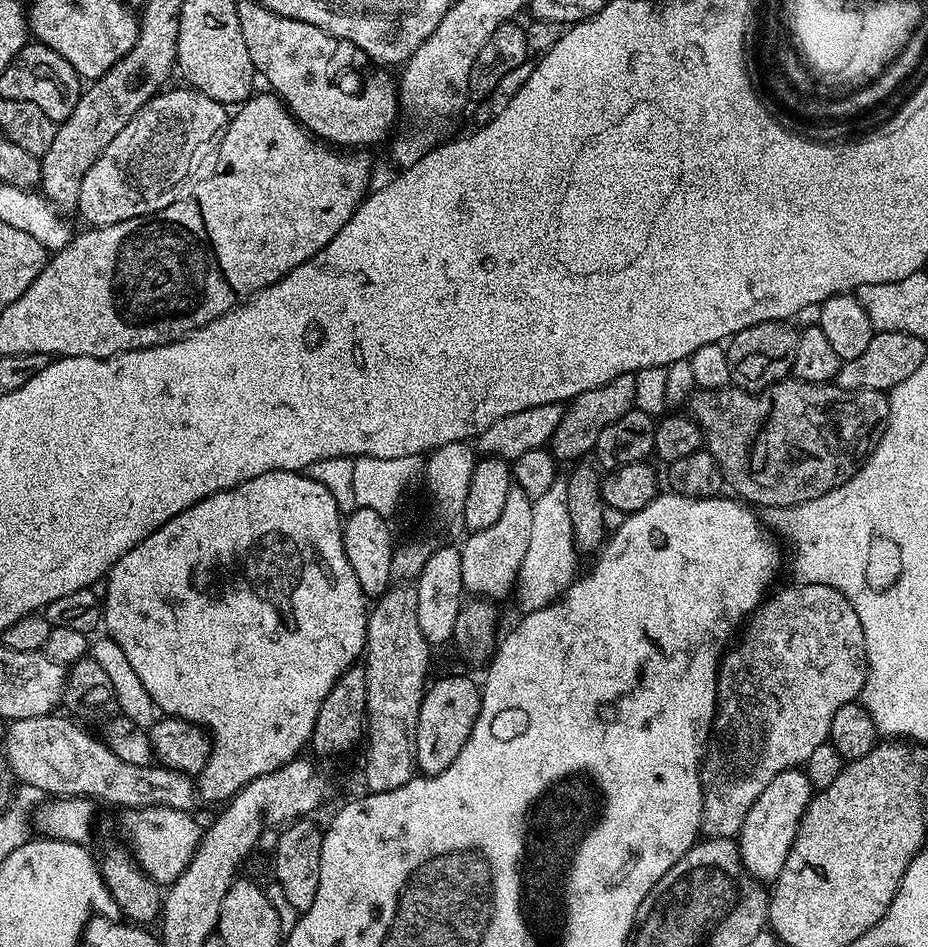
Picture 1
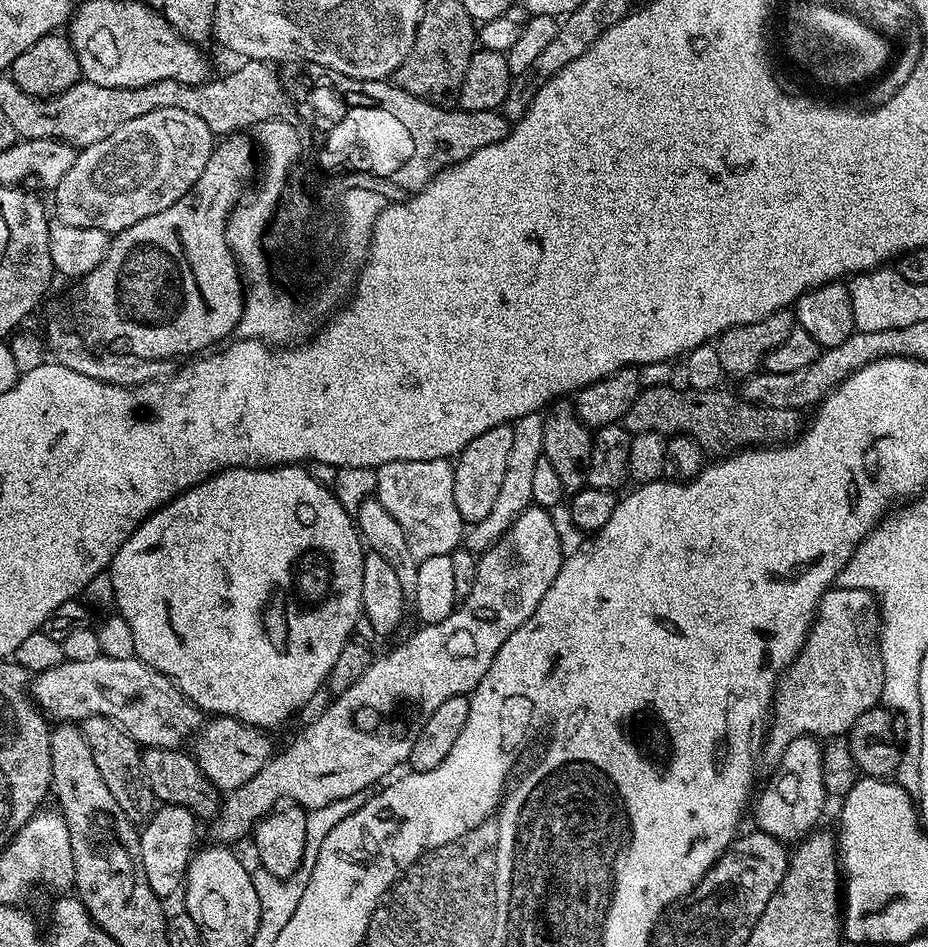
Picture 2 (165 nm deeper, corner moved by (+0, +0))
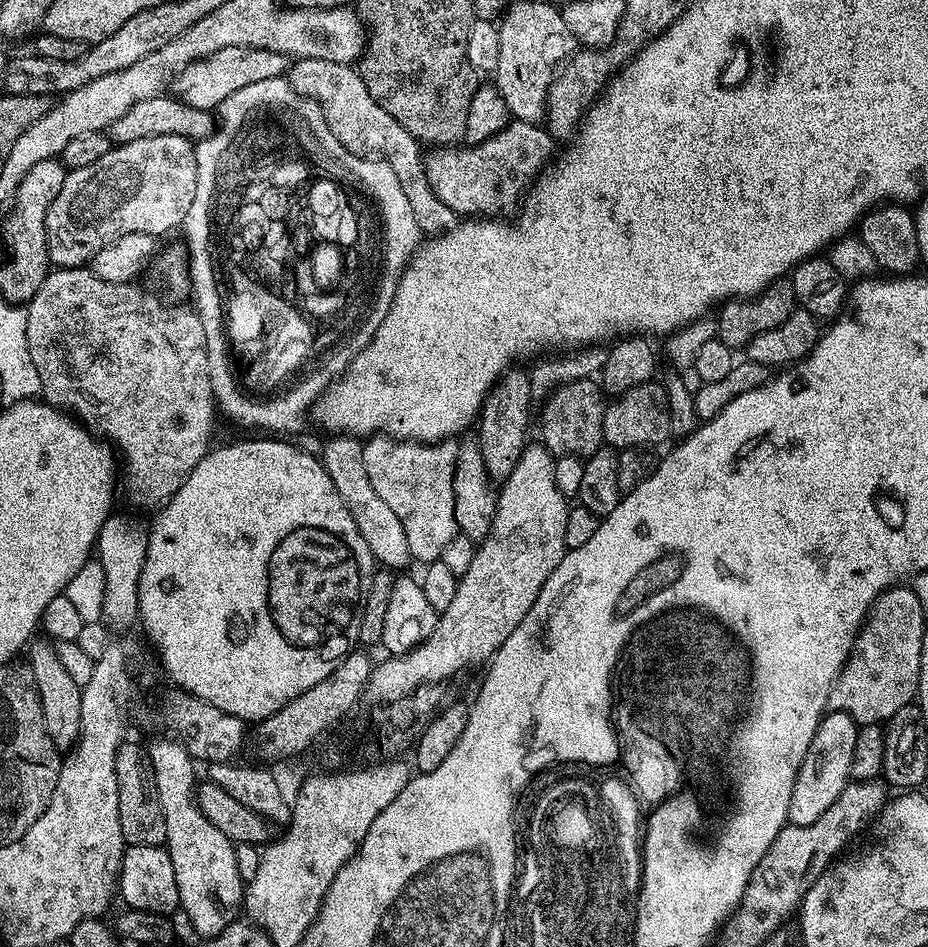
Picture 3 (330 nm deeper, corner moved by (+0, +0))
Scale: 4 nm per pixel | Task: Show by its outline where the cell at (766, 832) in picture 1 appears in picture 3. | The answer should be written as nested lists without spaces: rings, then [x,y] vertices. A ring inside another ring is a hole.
[[[829,711],[821,718],[808,753],[796,771],[788,807],[788,824],[810,826],[818,822],[818,818],[822,818],[822,814],[826,814],[826,810],[830,810],[830,806],[840,797],[845,784],[849,783],[851,762],[858,751],[856,731],[856,721],[851,720],[844,712]]]

